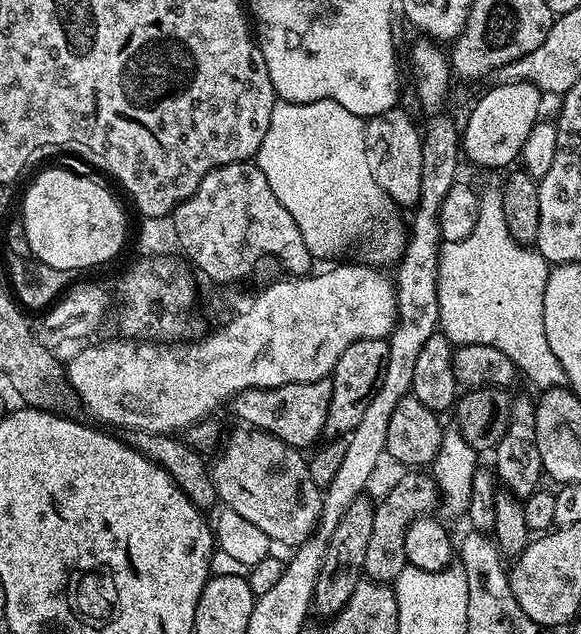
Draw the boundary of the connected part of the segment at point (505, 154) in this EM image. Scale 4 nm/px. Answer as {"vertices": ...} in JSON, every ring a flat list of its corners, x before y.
{"vertices":[[501,82,494,86,477,100,476,107,468,114,468,123,462,126,463,157,488,170,511,167,520,157,522,144,526,144,526,136,530,136,530,128,542,118,542,93,534,84]]}

